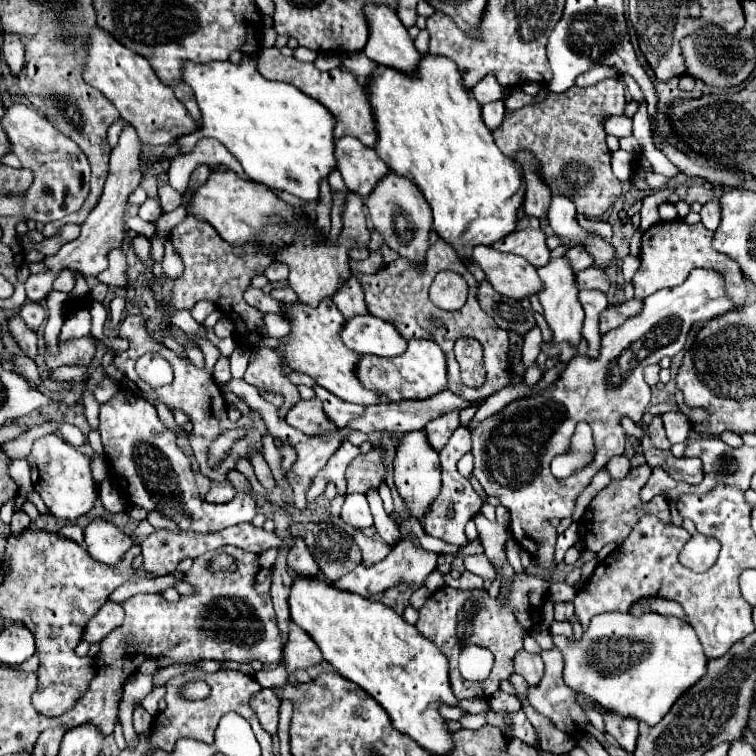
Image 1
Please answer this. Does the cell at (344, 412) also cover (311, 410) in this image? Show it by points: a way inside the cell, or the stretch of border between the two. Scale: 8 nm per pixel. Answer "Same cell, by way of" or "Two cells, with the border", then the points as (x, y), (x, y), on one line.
Two cells, with the border (315, 396), (321, 399), (326, 418), (336, 428)

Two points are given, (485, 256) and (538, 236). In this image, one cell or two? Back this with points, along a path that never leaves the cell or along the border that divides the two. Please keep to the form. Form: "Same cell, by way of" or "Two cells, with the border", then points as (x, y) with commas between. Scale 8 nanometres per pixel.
Two cells, with the border (492, 246), (497, 251), (523, 257), (533, 267), (537, 268)

